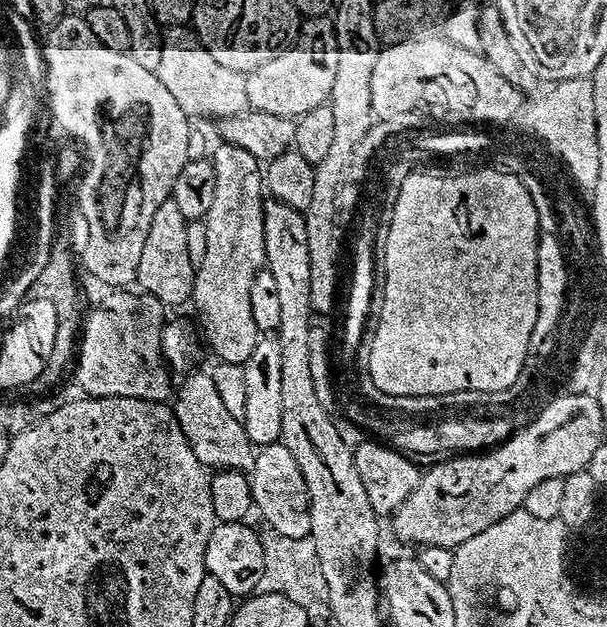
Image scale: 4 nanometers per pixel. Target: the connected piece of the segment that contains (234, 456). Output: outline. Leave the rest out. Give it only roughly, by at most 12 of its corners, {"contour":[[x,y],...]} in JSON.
{"contour":[[210,372],[178,384],[172,411],[204,467],[249,473],[256,446]]}

